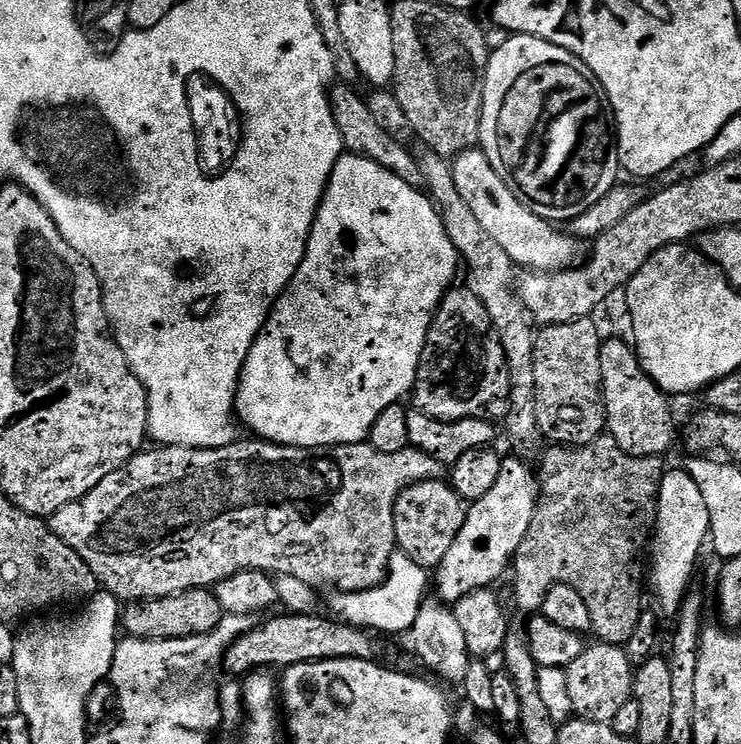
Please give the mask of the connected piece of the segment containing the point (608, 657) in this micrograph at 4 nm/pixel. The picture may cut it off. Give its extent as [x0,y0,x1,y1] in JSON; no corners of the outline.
[566,642,634,724]

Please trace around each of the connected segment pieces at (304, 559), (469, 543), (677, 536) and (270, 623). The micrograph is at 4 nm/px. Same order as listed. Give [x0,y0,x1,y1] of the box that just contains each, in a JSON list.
[[50,438,445,602],[434,459,540,606],[650,470,710,618],[226,612,380,678]]

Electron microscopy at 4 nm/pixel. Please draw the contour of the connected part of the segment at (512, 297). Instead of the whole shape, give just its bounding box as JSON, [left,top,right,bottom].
[419,151,541,452]

